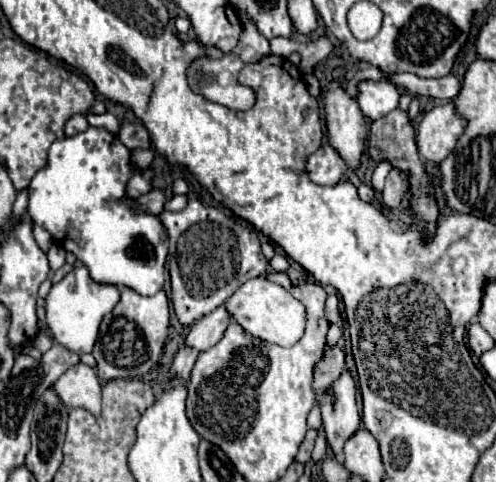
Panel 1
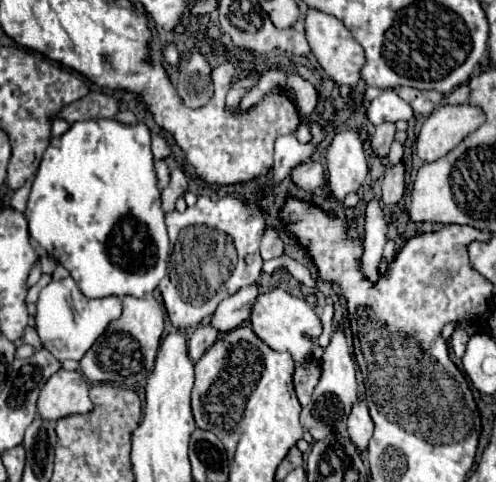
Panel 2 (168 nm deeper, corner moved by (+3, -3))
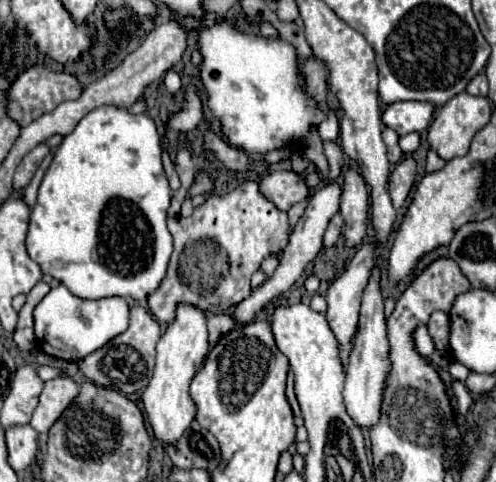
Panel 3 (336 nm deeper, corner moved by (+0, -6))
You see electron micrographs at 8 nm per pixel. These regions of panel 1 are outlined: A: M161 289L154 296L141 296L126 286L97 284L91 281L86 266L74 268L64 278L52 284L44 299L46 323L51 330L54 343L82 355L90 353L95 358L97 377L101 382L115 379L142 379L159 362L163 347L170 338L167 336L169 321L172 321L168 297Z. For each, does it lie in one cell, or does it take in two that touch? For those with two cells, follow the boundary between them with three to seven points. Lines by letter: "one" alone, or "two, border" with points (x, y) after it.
A: two, border (120, 287), (120, 298), (100, 321), (97, 337), (90, 353)

